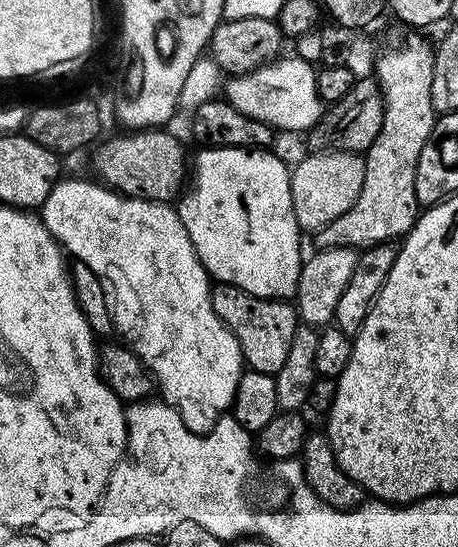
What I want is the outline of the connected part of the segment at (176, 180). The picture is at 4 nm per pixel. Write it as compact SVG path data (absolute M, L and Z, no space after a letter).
M152 128L119 132L123 134L116 138L104 137L94 147L95 155L91 158L92 168L99 173L98 181L129 198L174 203L189 178L189 154L187 158L186 148L169 131L167 128Z

